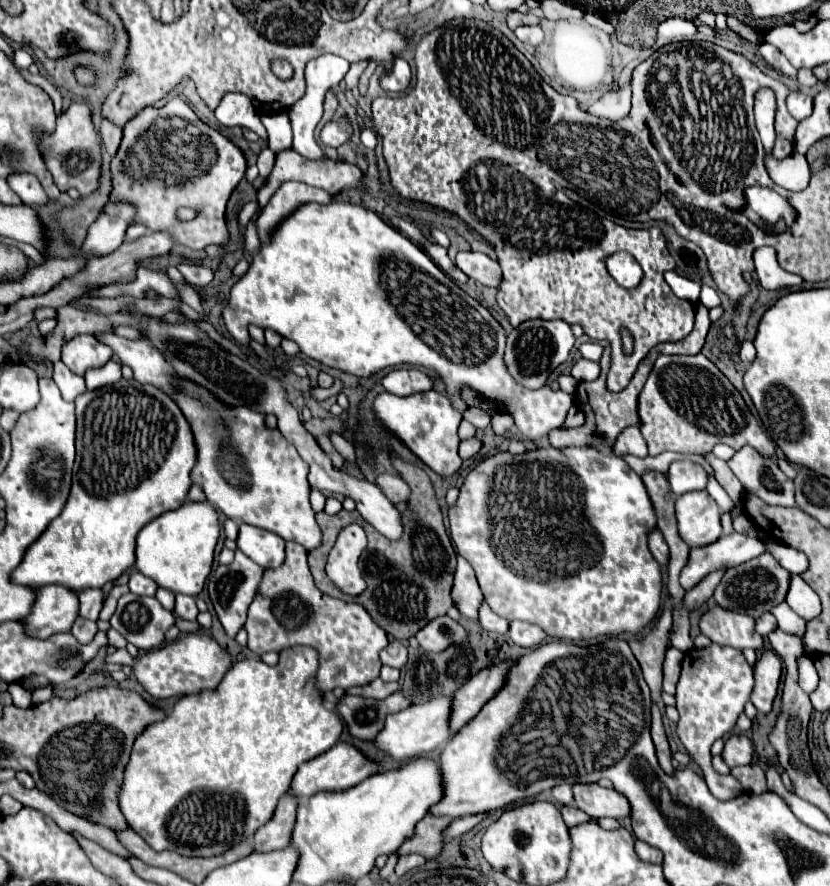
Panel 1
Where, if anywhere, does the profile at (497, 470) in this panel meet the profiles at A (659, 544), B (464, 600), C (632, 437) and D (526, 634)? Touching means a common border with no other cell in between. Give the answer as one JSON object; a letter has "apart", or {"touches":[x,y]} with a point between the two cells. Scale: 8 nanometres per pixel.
{"A":{"touches":[649,548]},"B":{"touches":[474,573]},"C":{"touches":[615,454]},"D":{"touches":[531,623]}}

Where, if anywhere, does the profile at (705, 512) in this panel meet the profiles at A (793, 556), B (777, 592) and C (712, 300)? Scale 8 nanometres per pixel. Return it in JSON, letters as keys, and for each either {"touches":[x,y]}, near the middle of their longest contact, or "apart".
{"A":"apart","B":"apart","C":"apart"}

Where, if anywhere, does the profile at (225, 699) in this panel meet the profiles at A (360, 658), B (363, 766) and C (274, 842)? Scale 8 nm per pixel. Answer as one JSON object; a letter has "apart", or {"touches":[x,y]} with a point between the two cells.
{"A":{"touches":[318,660]},"B":{"touches":[310,759]},"C":{"touches":[273,814]}}

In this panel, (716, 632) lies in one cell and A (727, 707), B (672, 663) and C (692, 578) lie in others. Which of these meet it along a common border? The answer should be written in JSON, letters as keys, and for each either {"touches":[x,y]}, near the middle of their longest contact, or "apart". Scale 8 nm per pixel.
{"A":{"touches":[727,645]},"B":"apart","C":"apart"}

